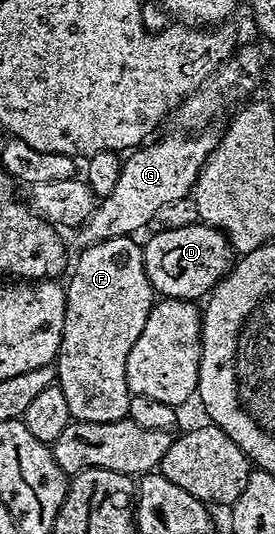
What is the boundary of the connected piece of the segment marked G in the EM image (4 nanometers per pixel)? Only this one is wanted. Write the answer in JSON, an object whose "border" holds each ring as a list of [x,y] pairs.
{"border":[[[174,131],[171,137],[159,136],[127,152],[122,162],[120,179],[116,179],[116,187],[112,187],[107,197],[101,198],[88,220],[79,229],[73,230],[75,250],[81,251],[96,243],[104,243],[104,239],[138,235],[161,209],[185,197],[187,200],[193,194],[200,171],[218,146],[219,134],[204,132],[187,135],[182,131]]]}

